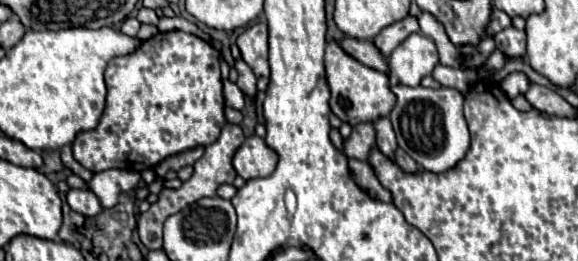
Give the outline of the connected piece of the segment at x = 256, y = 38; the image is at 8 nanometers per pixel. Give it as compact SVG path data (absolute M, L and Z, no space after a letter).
M256 23L238 37L238 49L242 59L250 65L256 77L270 77L268 65L268 25Z

